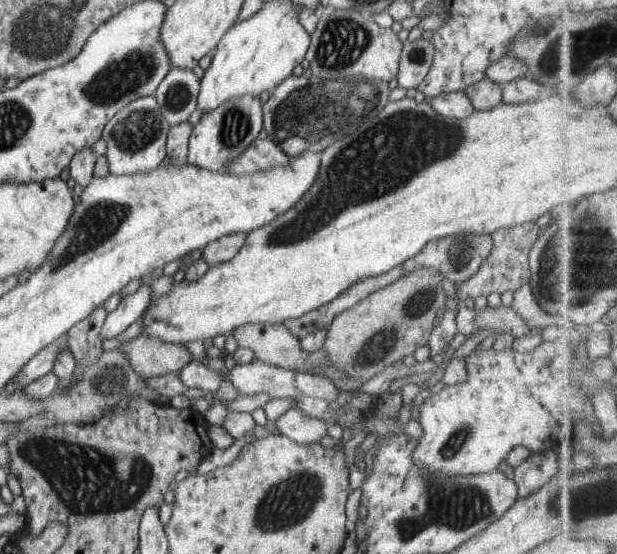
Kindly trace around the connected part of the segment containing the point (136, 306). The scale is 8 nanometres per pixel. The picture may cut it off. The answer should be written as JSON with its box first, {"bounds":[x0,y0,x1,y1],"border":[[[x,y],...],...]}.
{"bounds":[100,279,153,338],"border":[[[150,279],[143,282],[143,285],[133,295],[126,295],[119,305],[107,314],[104,324],[100,329],[100,336],[114,338],[122,334],[128,326],[144,315],[149,308],[152,297],[150,296],[153,284]]]}

